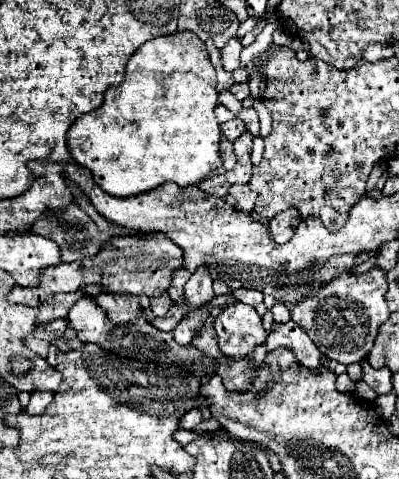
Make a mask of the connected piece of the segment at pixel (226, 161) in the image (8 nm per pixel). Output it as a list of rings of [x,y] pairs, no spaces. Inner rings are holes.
[[[221,135],[221,143],[219,143],[219,147],[221,147],[221,161],[223,161],[223,167],[219,169],[221,173],[231,171],[235,167],[235,153],[233,153],[233,147],[231,145],[233,143],[225,135]]]

